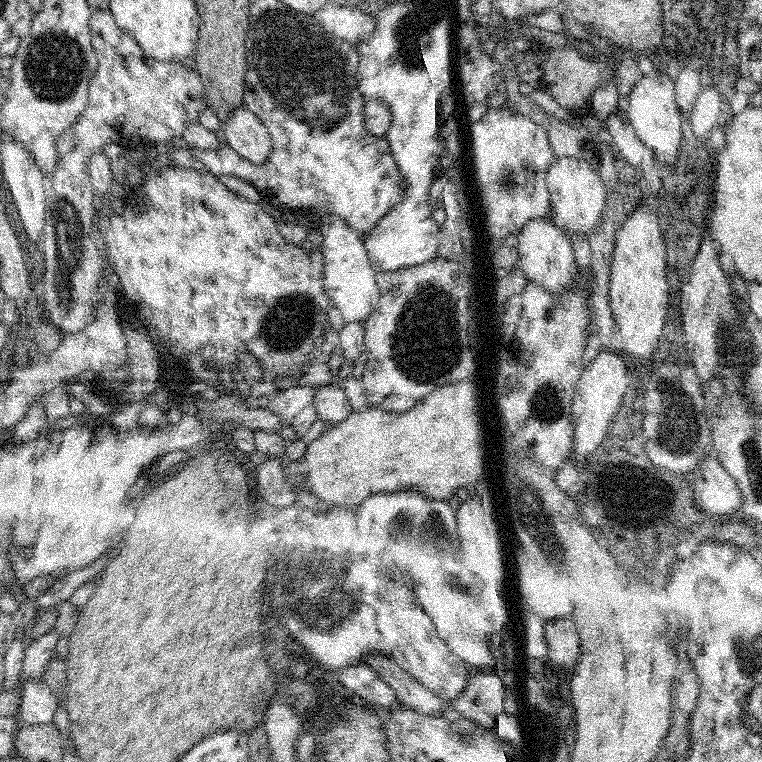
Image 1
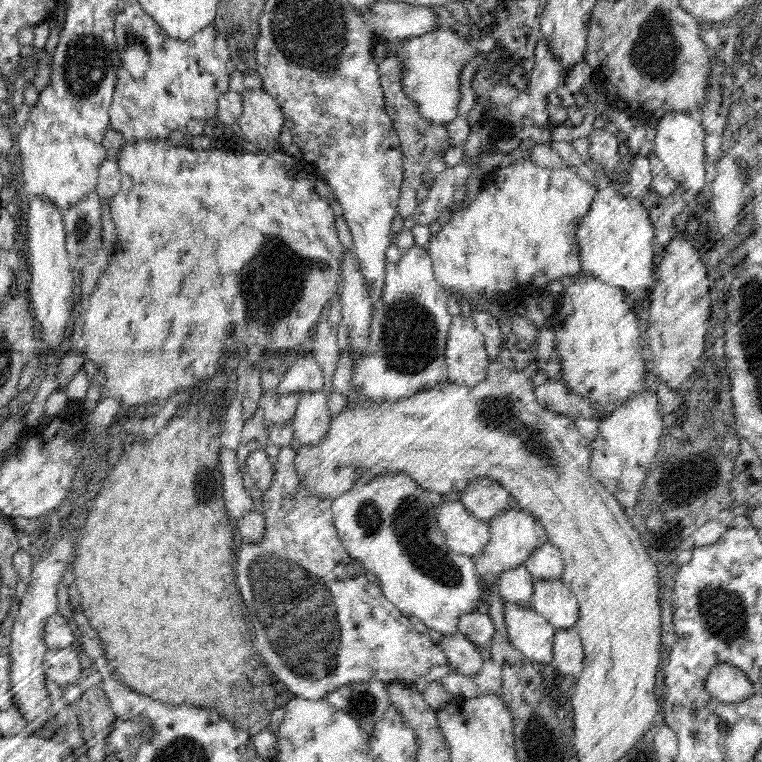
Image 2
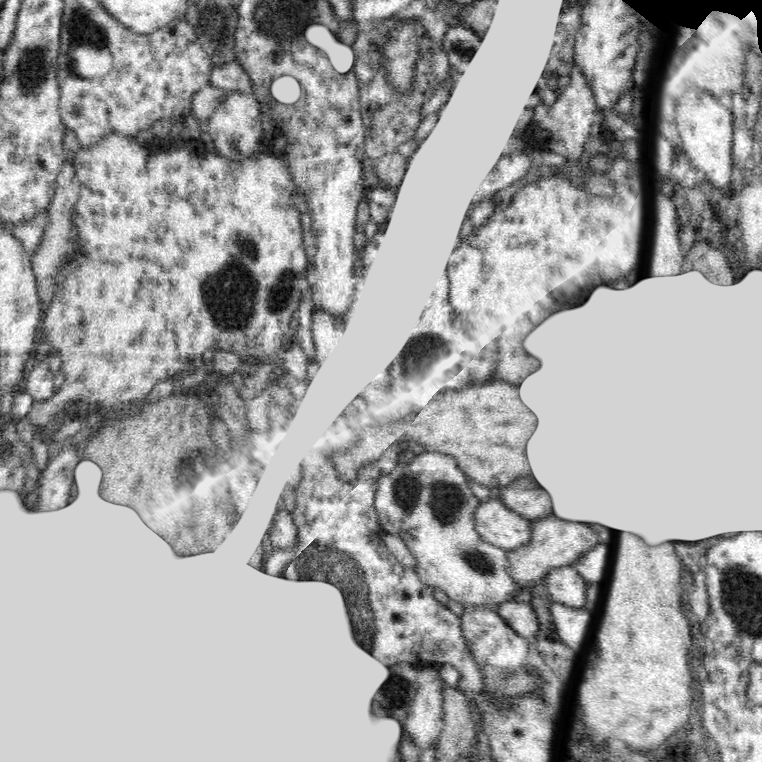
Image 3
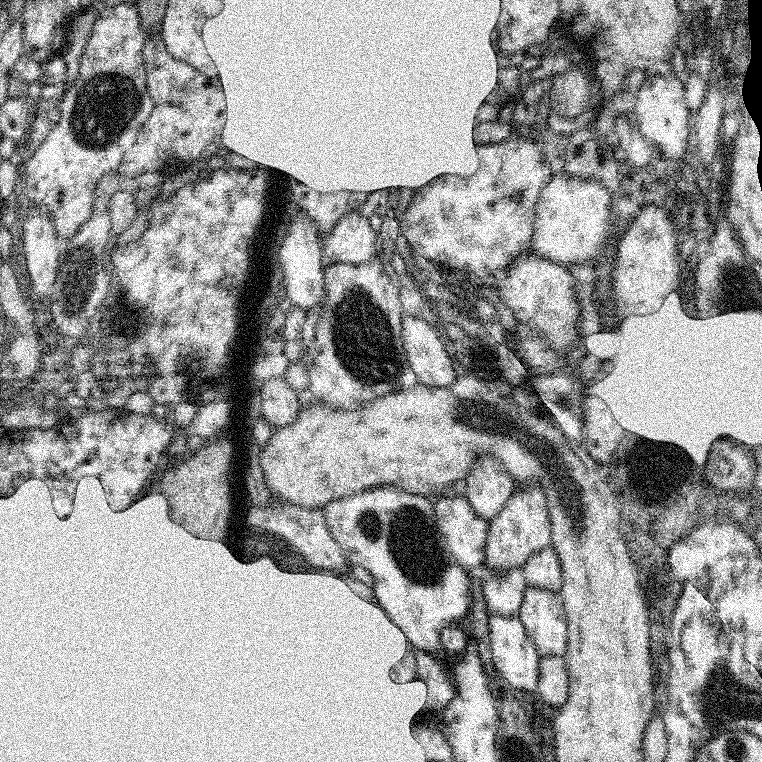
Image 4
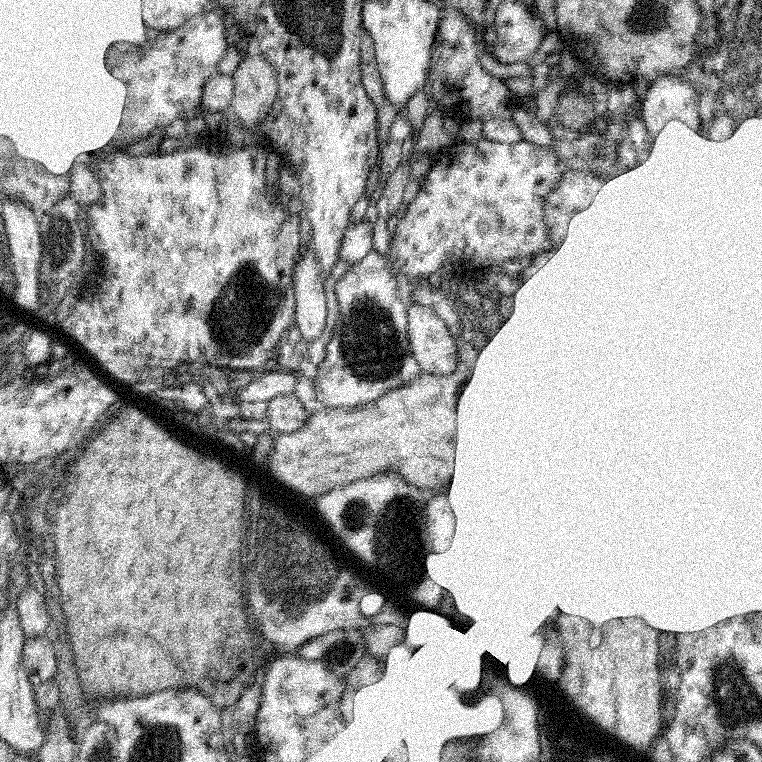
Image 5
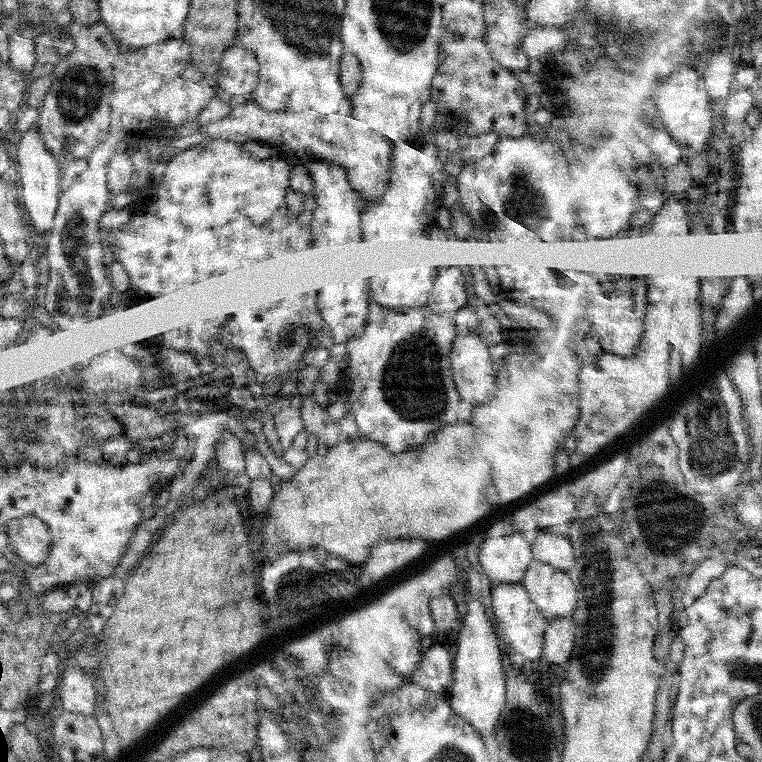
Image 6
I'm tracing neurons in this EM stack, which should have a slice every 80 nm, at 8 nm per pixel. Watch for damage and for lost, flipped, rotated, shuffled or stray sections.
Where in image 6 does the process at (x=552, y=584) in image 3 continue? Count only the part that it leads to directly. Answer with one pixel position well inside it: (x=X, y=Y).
(x=505, y=555)

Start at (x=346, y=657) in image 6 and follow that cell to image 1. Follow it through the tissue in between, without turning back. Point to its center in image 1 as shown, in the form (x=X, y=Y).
(x=417, y=697)

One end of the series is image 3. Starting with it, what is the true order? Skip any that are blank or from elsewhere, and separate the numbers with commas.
3, 2, 5, 4, 1, 6

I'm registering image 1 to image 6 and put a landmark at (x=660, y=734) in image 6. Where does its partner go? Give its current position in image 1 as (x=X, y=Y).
(x=675, y=724)

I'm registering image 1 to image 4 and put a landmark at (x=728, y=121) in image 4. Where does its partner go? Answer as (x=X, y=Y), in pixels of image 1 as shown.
(x=722, y=135)

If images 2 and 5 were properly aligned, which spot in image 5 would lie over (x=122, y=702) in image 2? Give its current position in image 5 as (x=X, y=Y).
(x=102, y=696)

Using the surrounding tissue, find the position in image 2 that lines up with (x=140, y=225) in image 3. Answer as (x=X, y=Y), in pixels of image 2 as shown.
(x=178, y=216)

